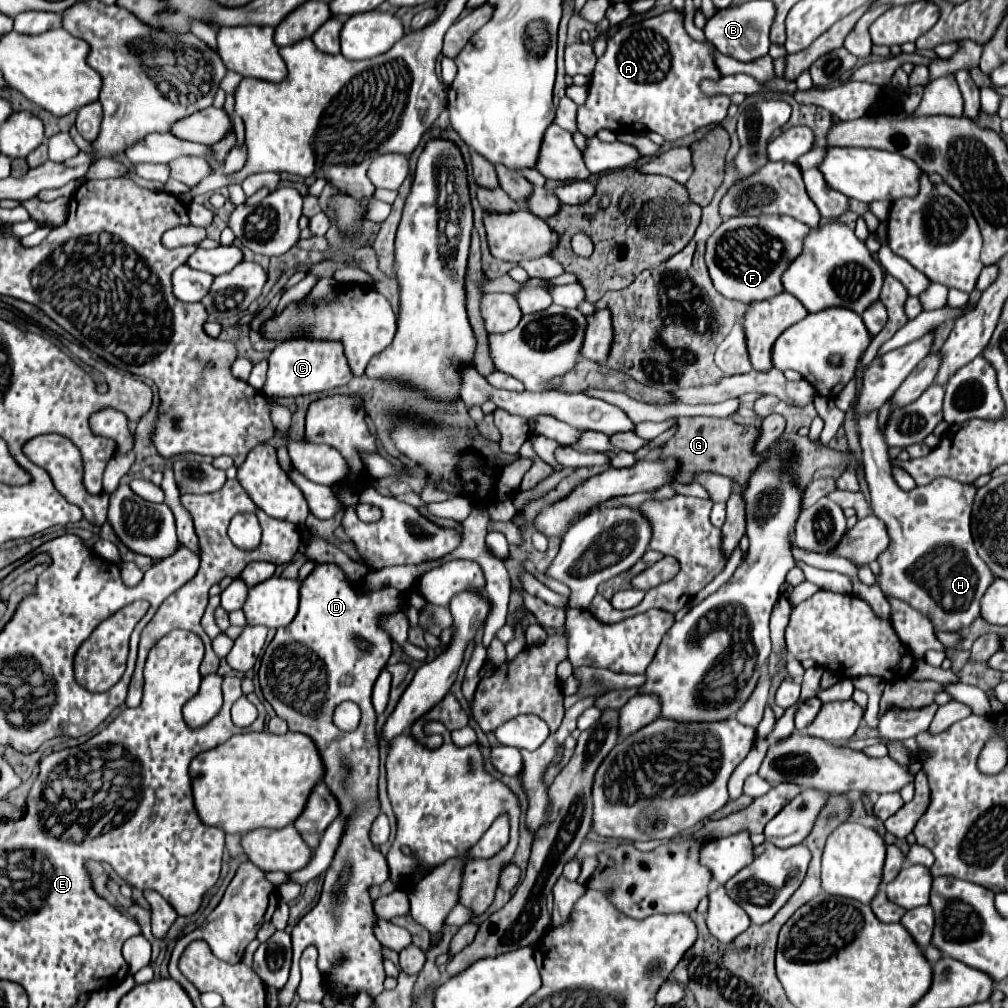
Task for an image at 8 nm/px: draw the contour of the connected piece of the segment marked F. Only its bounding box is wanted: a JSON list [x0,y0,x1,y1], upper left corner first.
[706,217,810,305]

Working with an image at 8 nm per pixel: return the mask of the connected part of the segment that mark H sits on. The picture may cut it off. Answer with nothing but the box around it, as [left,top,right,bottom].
[858,413,996,633]

